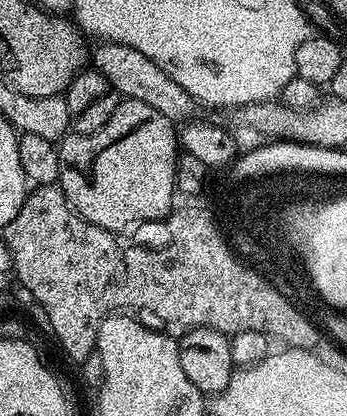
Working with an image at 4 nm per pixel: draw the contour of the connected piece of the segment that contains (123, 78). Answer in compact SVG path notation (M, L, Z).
M101 42L98 45L98 48L94 52L92 49L91 52L92 67L101 75L106 76L109 85L118 97L143 102L147 106L151 106L151 110L159 110L159 114L163 114L174 122L188 121L192 117L189 115L195 110L198 111L199 105L193 96L187 94L187 90L183 90L183 86L179 86L179 82L175 82L175 78L171 78L163 70L159 70L159 66L155 66L155 62L151 62L151 58L147 58L147 54L126 44Z

